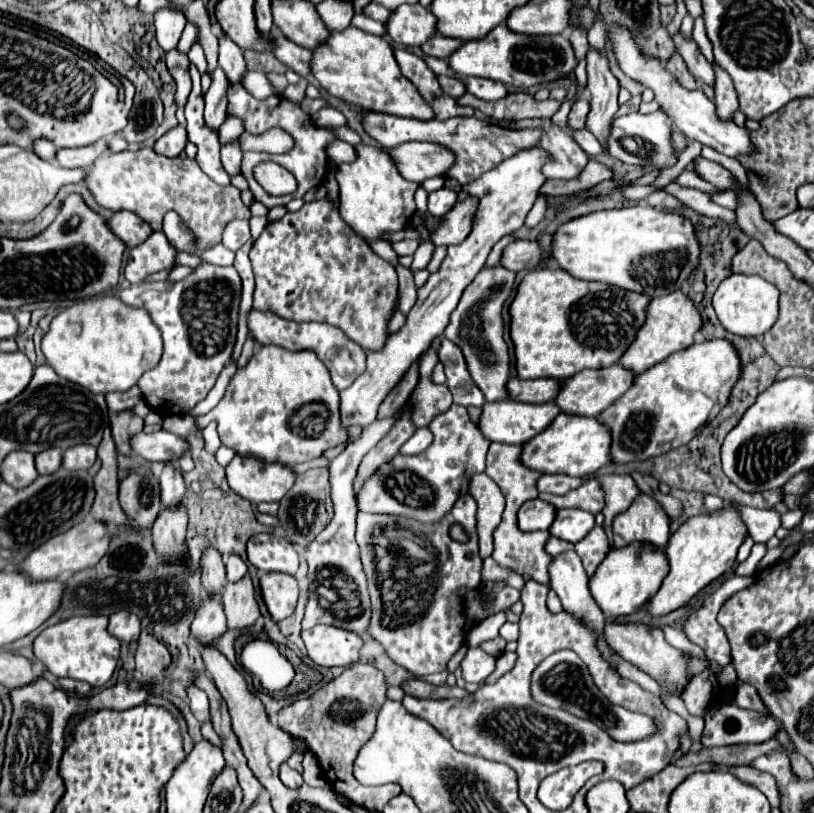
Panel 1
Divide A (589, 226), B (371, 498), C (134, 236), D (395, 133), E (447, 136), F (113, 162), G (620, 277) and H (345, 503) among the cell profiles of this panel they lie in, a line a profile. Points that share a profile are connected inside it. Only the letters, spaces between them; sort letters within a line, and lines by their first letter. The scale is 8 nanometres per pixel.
A G
B
C
D E
F
H

